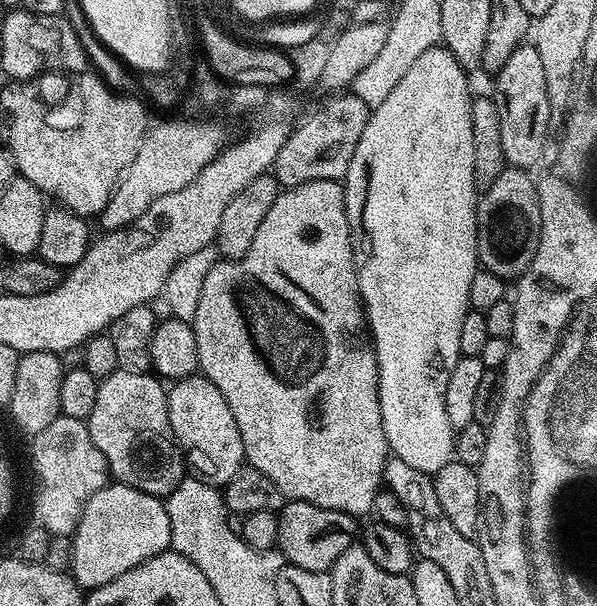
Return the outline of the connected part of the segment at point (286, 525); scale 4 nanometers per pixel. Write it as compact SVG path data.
M292 500L283 503L276 517L277 550L285 557L286 564L295 564L304 570L329 573L334 567L336 558L350 547L355 539L355 517L340 510L328 510L324 506L312 506L303 500Z

